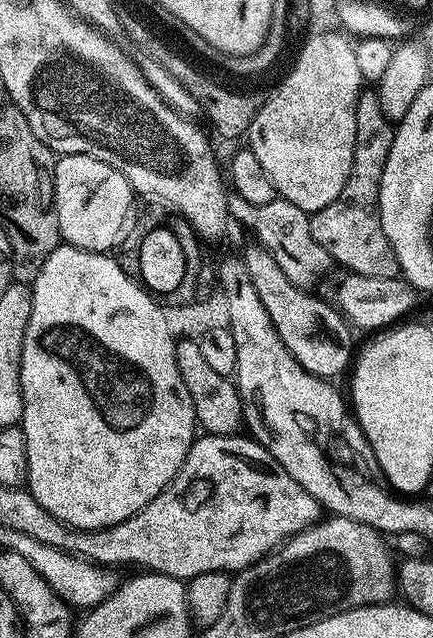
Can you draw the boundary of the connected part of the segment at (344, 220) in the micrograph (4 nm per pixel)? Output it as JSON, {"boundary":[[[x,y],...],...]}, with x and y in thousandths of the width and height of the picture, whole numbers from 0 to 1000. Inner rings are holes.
{"boundary":[[[845,138],[822,157],[822,238],[813,238],[813,270],[804,270],[804,282],[794,282],[794,295],[785,295],[785,307],[758,320],[758,326],[739,326],[716,337],[716,356],[730,382],[758,395],[774,412],[792,417],[792,425],[831,433],[878,433],[880,436],[917,436],[924,425],[915,395],[905,395],[905,382],[896,370],[887,370],[887,357],[878,345],[878,282],[887,276],[887,257],[896,257],[896,238],[905,238],[912,193],[891,185],[887,169],[878,169],[871,139]]]}

